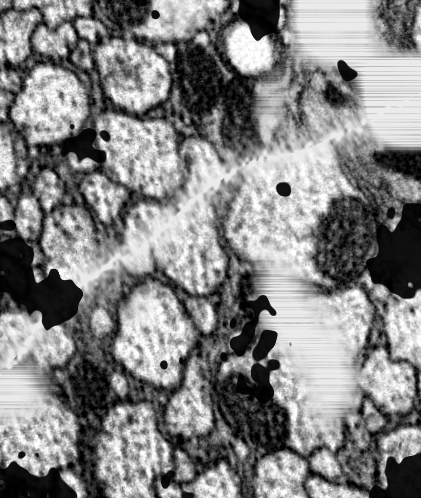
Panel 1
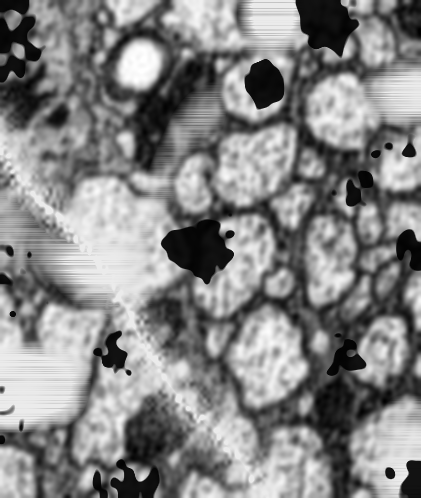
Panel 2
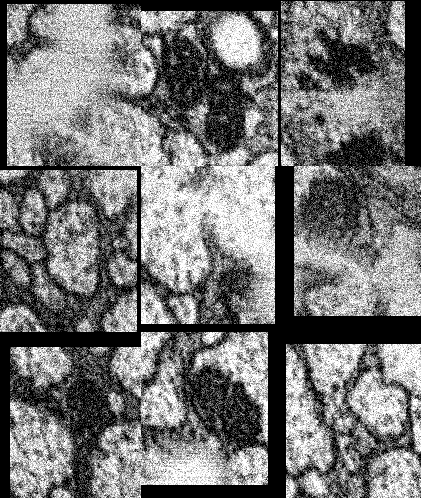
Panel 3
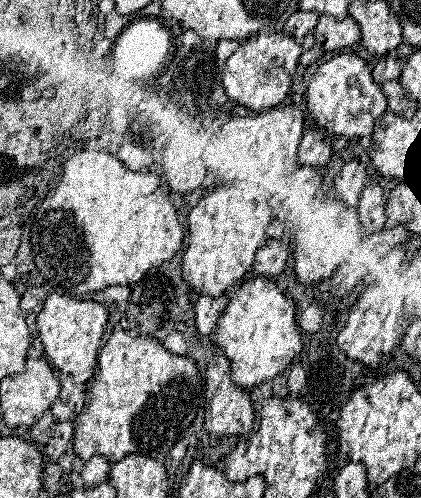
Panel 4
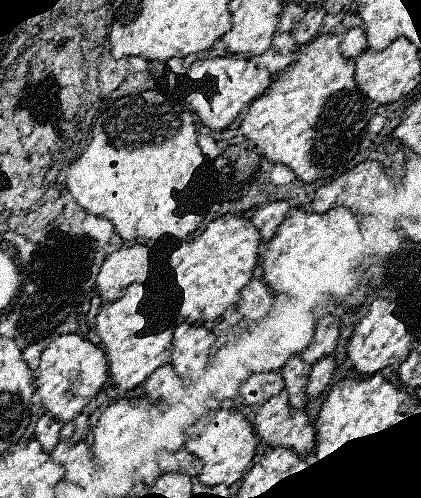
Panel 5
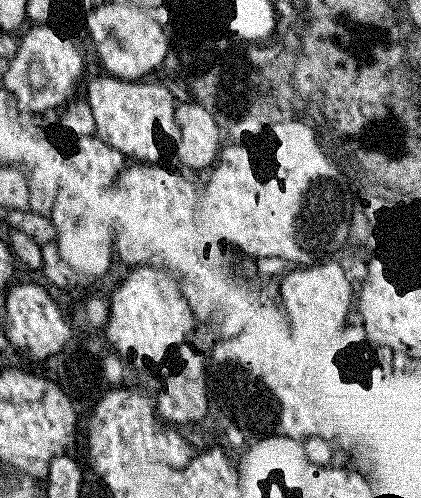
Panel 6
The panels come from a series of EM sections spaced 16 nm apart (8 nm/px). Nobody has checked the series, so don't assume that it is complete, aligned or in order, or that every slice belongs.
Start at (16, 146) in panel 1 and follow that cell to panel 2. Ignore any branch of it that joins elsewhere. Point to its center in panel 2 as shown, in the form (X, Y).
(398, 165)

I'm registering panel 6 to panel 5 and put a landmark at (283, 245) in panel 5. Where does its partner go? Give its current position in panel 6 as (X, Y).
(168, 299)

